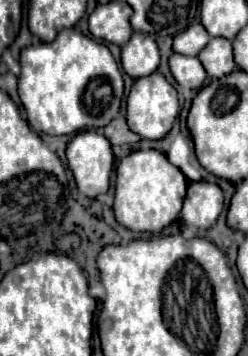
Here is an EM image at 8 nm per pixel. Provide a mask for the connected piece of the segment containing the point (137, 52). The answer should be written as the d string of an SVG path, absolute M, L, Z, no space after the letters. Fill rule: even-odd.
M134 32L122 46L122 68L132 78L152 74L160 64L160 48L156 40L144 32Z

